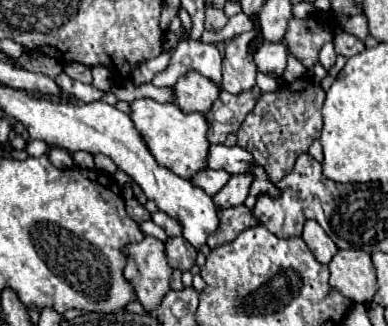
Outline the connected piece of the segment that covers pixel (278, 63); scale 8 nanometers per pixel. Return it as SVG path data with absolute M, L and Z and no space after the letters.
M264 41L254 55L254 61L256 61L258 71L262 71L266 75L280 77L286 69L286 63L288 63L288 49L284 43Z

